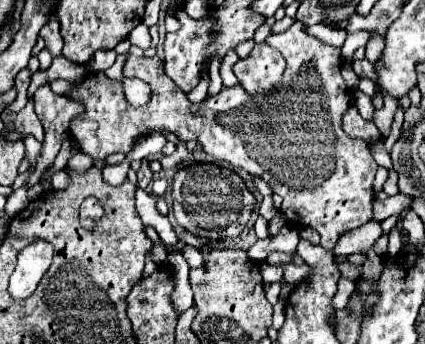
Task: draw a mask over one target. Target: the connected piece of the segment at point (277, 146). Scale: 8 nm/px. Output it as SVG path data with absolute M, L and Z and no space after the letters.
M295 21L287 31L279 35L269 35L267 45L277 49L287 61L283 79L275 85L273 91L251 97L241 85L235 85L221 89L219 95L201 103L189 103L187 95L165 75L163 61L159 57L127 55L129 59L125 63L123 75L137 77L151 85L149 103L143 107L133 107L125 99L121 81L111 81L103 73L89 75L75 83L75 91L71 93L73 99L85 103L85 113L71 121L71 135L75 137L79 149L95 159L105 159L111 153L129 153L139 135L143 137L161 129L169 129L183 141L195 139L201 143L203 151L215 159L227 161L233 167L243 167L251 175L259 175L277 195L281 195L281 213L287 217L287 221L297 227L313 227L321 235L321 245L325 249L333 249L345 231L357 229L373 219L373 179L379 165L371 155L369 143L353 139L341 129L341 117L351 105L351 93L339 73L341 51L307 35L307 27L301 21Z

